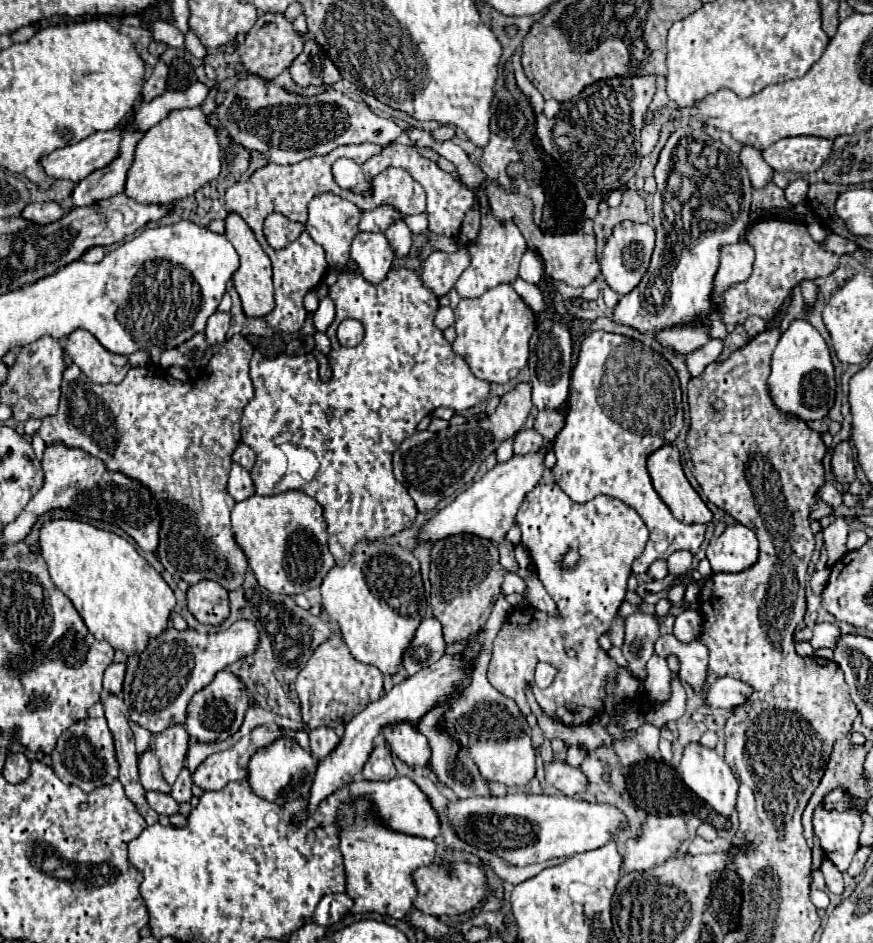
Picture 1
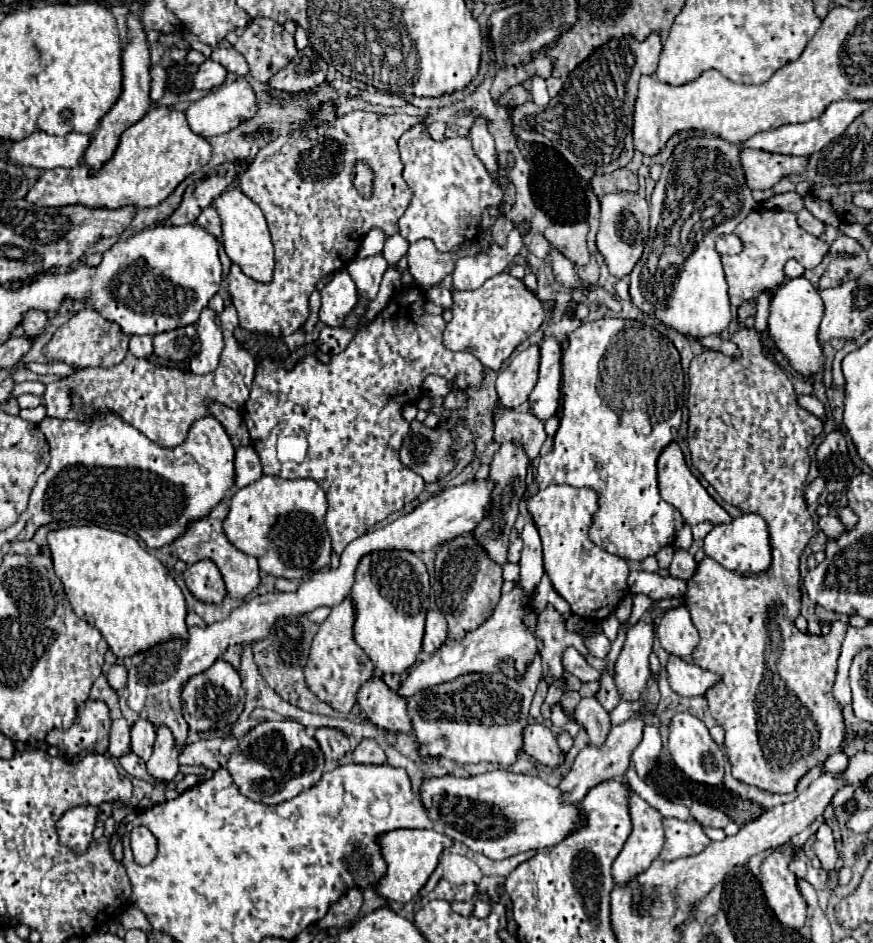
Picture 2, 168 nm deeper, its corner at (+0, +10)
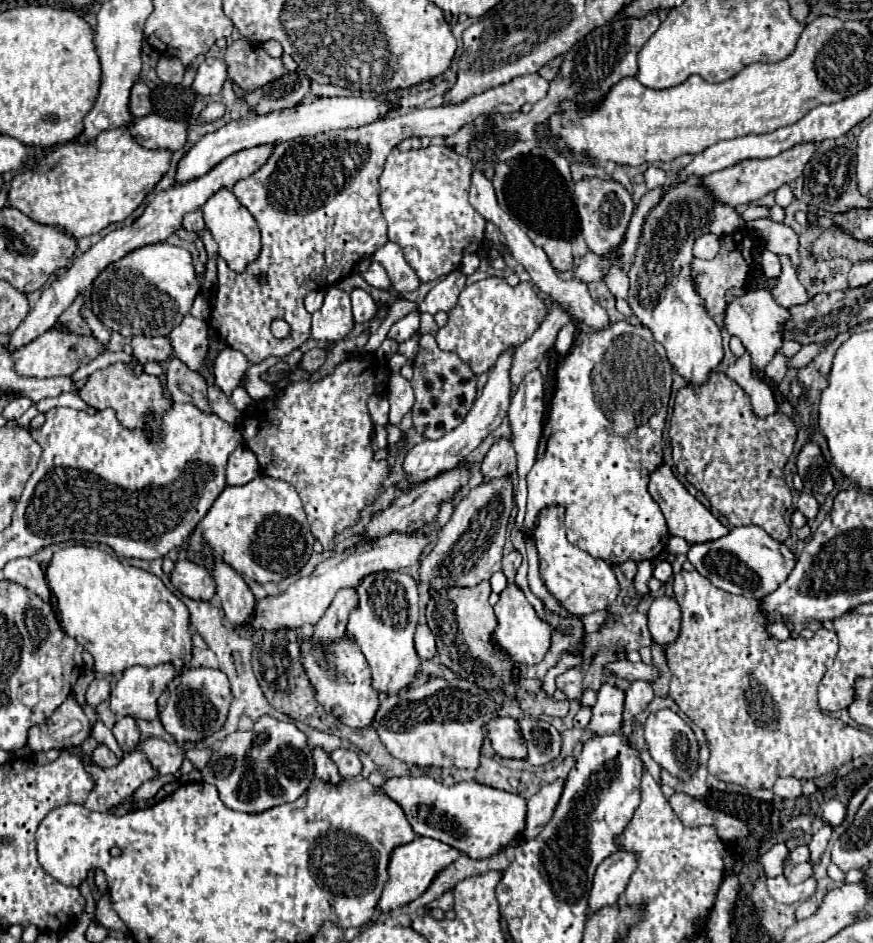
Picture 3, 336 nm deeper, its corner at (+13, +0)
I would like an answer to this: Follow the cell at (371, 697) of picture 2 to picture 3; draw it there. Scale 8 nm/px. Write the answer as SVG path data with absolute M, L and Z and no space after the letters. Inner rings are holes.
M347 634L325 646L313 644L311 638L301 638L301 640L303 640L303 644L301 644L303 668L315 690L315 698L319 700L319 704L327 712L337 716L349 728L357 730L357 728L369 726L379 708L379 698L371 686L369 664L365 660L363 652L359 650L359 646L355 644L355 640L351 640L351 636L347 636Z

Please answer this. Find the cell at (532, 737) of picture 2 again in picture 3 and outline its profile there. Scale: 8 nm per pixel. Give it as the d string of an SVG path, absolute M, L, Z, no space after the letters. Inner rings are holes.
M495 716L491 724L487 724L487 740L491 742L493 750L501 758L525 758L527 746L523 744L519 724L515 718L509 716Z

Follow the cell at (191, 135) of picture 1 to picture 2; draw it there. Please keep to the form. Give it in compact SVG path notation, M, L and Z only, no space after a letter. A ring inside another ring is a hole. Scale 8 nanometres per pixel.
M156 106L122 134L116 154L96 176L90 176L90 170L84 164L72 170L46 170L26 194L26 200L36 206L84 204L90 208L122 208L132 204L140 210L164 202L184 178L202 170L210 160L212 144L190 130L186 114L170 106Z

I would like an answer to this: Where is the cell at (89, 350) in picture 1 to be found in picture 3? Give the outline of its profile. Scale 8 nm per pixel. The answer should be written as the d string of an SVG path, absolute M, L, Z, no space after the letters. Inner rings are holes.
M47 330L45 334L37 336L23 348L11 352L13 368L19 376L31 376L31 378L49 378L49 376L71 376L81 364L93 362L101 352L105 350L103 344L97 342L93 336L79 336L75 332L63 334Z

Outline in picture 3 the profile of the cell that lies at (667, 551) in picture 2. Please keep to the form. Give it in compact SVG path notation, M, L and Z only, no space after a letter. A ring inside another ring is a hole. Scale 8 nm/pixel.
M659 562L659 564L655 564L653 576L655 576L659 582L665 584L665 582L671 578L671 564L669 564L669 562Z

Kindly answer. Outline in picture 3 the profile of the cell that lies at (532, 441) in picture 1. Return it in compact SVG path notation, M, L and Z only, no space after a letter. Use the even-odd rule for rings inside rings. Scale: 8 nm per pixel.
M509 478L479 484L453 510L451 520L439 530L433 550L419 564L419 582L429 590L441 588L469 588L489 580L493 572L501 570L503 544L507 522L513 508L513 486Z

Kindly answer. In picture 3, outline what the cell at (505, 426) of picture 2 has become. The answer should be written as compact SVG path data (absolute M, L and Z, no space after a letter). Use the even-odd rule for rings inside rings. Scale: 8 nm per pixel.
M501 438L491 446L491 450L481 462L483 482L495 480L495 478L507 478L515 472L515 468L517 468L517 458L515 458L513 444L511 440Z

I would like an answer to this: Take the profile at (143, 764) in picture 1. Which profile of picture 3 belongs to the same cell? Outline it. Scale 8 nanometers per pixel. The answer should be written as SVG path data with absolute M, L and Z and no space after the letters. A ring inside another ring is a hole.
M119 716L117 722L115 722L115 726L113 726L113 734L115 734L119 746L125 752L131 752L131 750L137 748L139 728L137 728L135 718L131 718L131 716Z

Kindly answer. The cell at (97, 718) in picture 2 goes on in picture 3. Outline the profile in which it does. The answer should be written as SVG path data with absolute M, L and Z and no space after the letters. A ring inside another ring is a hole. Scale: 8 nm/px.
M67 698L43 724L31 728L27 746L33 752L43 752L49 748L69 748L81 746L81 742L91 734L89 720L75 698Z

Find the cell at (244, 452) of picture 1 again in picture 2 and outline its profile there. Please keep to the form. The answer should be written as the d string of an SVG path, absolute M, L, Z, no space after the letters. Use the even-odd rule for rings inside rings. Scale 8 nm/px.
M210 404L210 414L224 426L224 430L228 432L234 448L240 446L248 446L250 444L250 434L242 422L242 416L238 410L226 408L222 404Z

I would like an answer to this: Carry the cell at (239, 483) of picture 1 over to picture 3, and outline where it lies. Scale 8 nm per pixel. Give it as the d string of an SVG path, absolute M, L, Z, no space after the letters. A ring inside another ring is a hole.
M247 446L235 448L227 464L227 484L241 486L241 484L251 482L259 474L261 474L261 468L259 468L257 456Z

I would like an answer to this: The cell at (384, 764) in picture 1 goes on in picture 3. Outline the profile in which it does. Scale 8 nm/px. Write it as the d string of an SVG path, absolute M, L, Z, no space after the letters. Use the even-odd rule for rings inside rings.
M333 750L329 756L331 756L331 760L337 764L339 774L341 774L345 780L351 780L351 778L355 778L355 776L361 774L359 756L357 756L353 750Z

